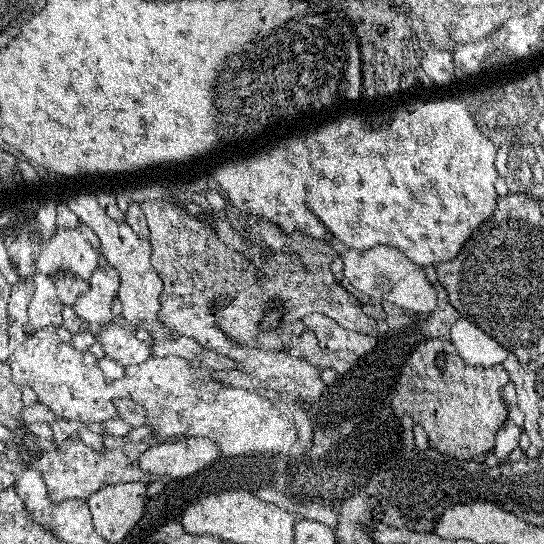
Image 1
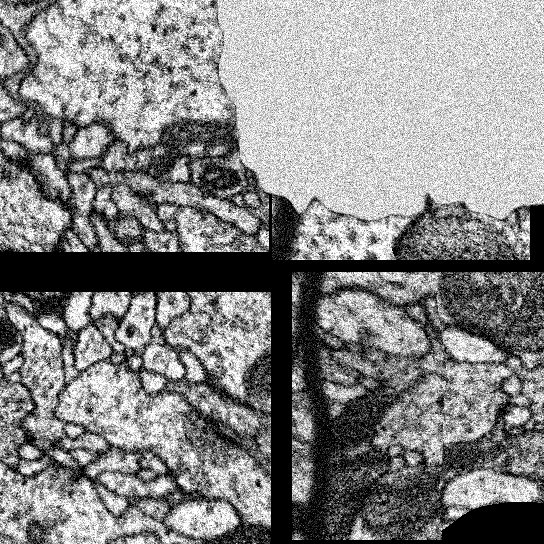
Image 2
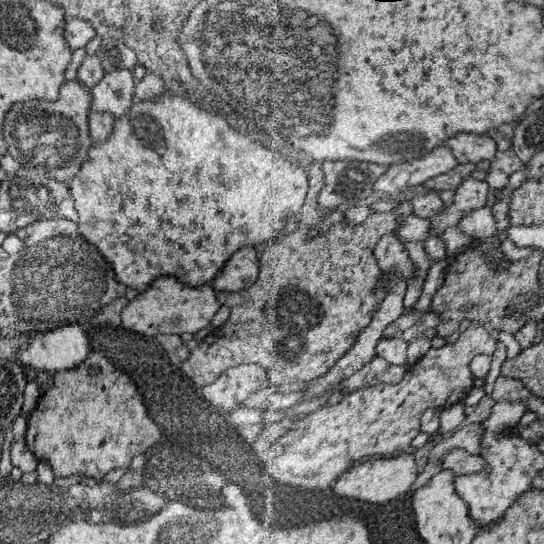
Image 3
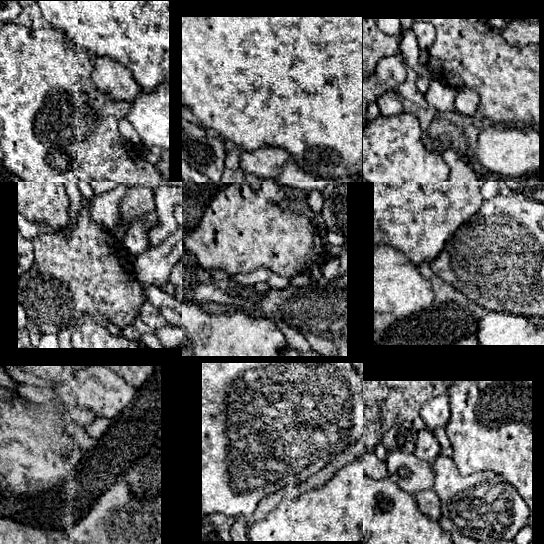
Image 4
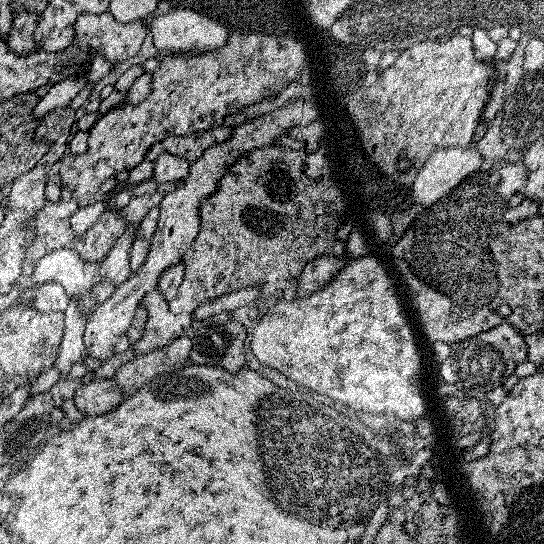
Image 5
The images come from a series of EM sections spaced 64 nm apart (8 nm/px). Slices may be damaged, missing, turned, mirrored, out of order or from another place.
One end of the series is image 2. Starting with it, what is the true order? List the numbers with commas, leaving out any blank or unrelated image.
2, 1, 5, 3, 4

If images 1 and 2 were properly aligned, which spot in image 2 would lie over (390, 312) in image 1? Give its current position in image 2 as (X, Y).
(374, 358)

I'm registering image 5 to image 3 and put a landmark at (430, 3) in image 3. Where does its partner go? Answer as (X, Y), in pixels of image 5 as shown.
(160, 533)

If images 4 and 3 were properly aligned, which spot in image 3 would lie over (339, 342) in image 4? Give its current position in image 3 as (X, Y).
(5, 543)

